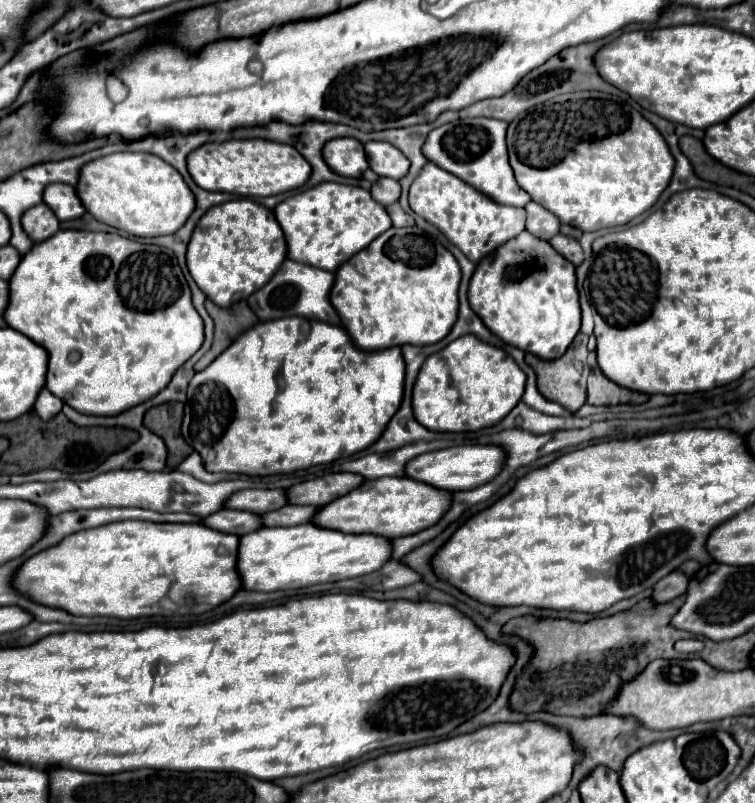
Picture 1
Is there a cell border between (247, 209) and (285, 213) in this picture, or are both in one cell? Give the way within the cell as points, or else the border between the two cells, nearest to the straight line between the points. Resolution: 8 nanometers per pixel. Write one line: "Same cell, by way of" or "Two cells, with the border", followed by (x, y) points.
Two cells, with the border (274, 210), (275, 218), (277, 219), (277, 222), (279, 222), (280, 227), (283, 229), (285, 240), (287, 241), (288, 257)

